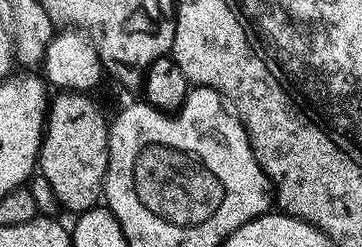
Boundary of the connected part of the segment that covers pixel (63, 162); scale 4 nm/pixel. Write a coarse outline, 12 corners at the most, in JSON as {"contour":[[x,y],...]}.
{"contour":[[88,93],[51,98],[38,171],[61,210],[97,208],[109,124]]}

